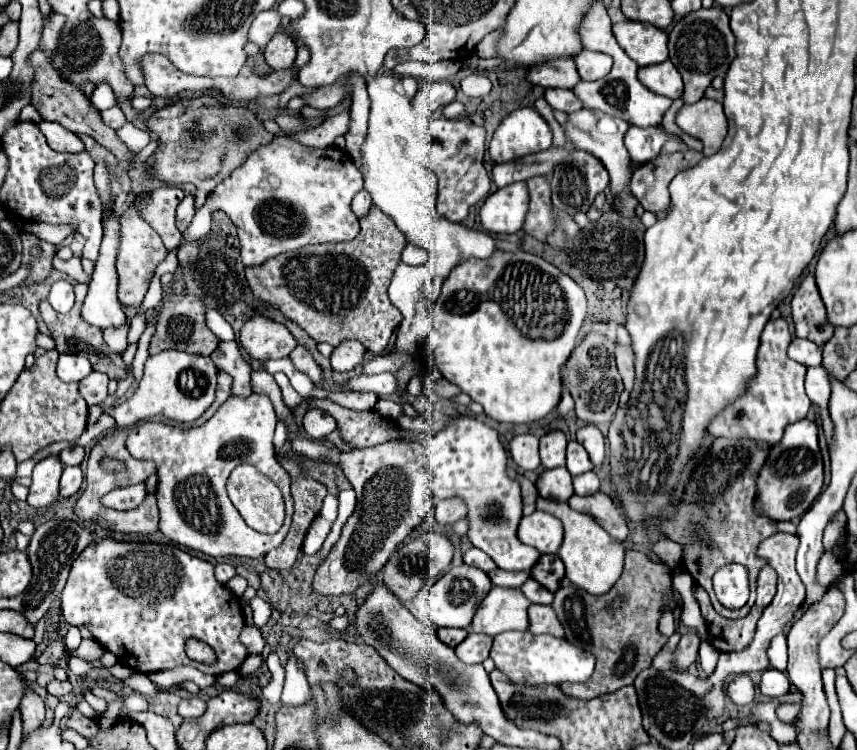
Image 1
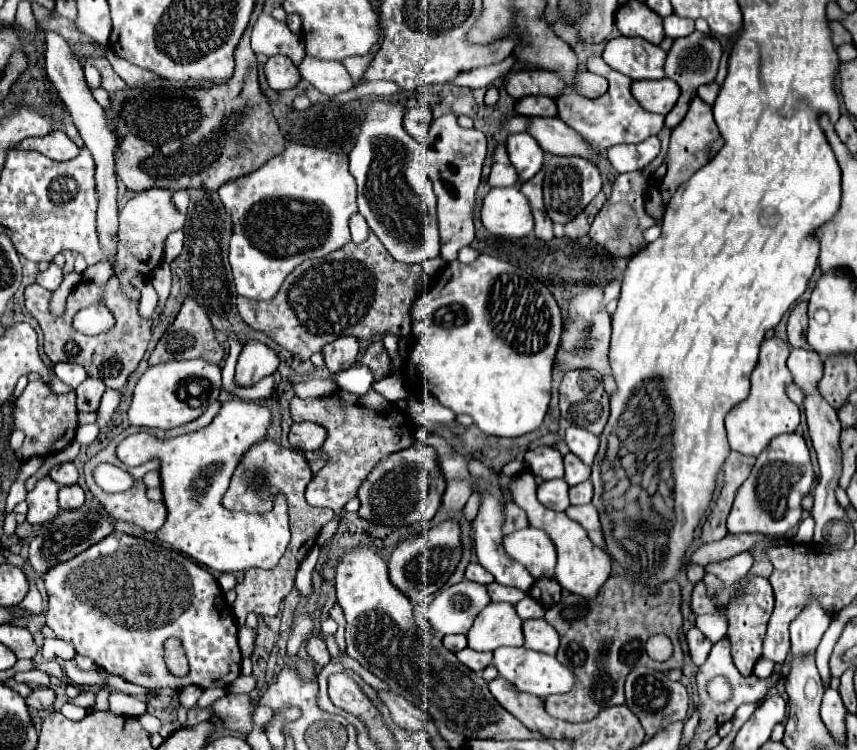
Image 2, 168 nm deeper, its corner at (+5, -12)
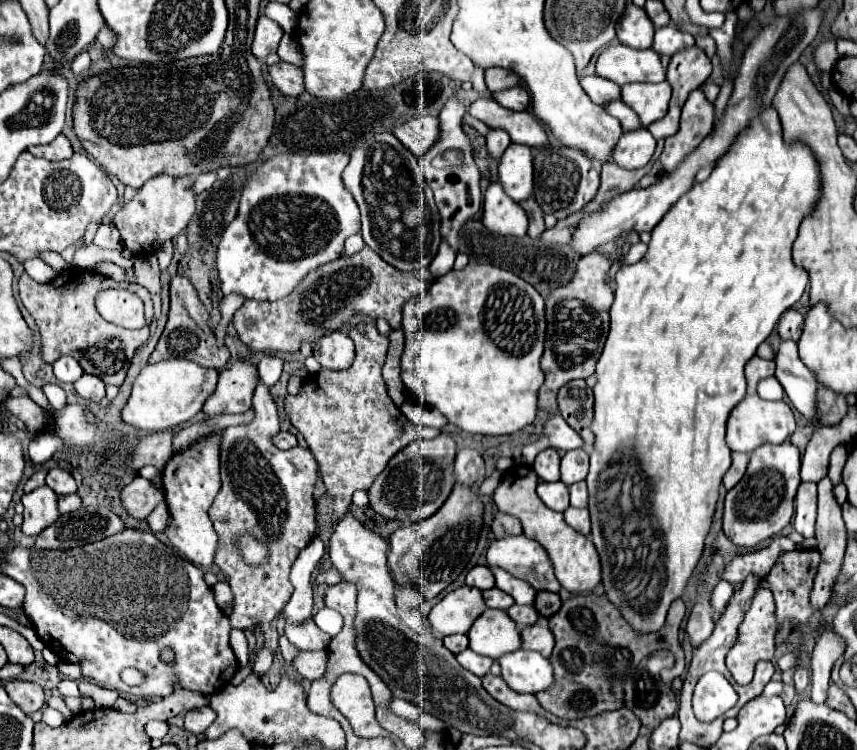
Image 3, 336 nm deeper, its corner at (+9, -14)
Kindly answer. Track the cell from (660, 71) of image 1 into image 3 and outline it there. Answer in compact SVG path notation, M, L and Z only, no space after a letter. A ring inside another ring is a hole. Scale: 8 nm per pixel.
M625 84L621 86L621 98L631 106L641 118L643 126L649 126L655 120L661 120L667 114L671 100L671 84Z

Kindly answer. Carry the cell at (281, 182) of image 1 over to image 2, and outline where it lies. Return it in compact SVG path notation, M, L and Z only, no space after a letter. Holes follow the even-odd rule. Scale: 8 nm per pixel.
M289 142L283 150L283 154L279 156L273 156L265 166L261 166L259 170L251 172L249 176L241 176L237 180L231 180L229 184L223 184L219 188L219 198L223 202L223 206L227 208L227 212L231 214L233 218L233 236L231 236L231 246L229 246L229 264L231 264L231 272L233 272L233 284L235 284L235 290L239 296L245 296L245 298L251 298L251 300L271 300L283 280L289 276L289 272L293 272L293 268L297 268L301 262L309 260L309 258L323 258L327 256L329 252L335 252L339 248L343 248L351 236L349 236L349 218L353 214L357 214L357 186L355 186L355 180L349 172L349 158L347 154L333 154L323 148L313 148L313 146L303 146L303 144L295 144L295 142Z

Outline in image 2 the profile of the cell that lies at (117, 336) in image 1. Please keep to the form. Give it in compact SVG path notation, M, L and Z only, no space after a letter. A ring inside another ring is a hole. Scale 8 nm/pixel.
M151 188L145 192L135 194L121 210L119 210L119 246L117 246L117 270L121 272L119 280L123 286L123 292L131 300L139 300L139 292L129 284L129 280L137 274L149 276L151 270L155 270L163 260L163 248L165 238L181 230L185 224L185 214L177 212L171 202L173 192L167 188Z

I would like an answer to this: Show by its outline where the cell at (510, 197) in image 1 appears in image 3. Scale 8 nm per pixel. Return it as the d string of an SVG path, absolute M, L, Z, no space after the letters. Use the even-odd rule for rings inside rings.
M493 182L483 196L483 224L487 230L501 236L525 236L527 214L505 194L501 182Z

